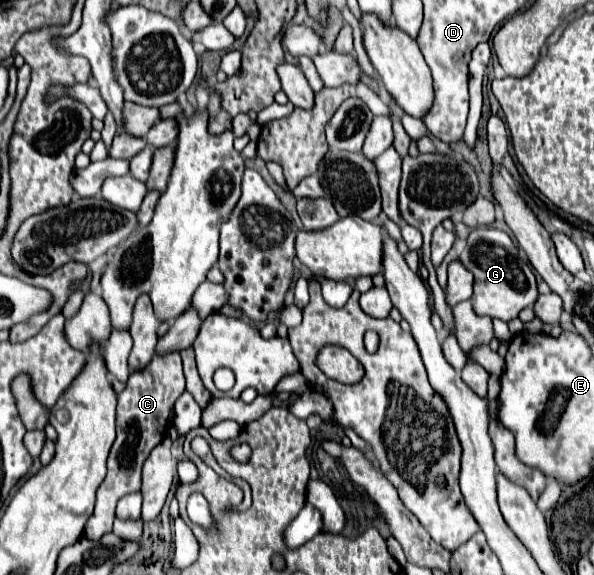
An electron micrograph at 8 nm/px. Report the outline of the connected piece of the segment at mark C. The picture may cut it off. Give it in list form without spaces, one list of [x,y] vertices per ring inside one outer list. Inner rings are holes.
[[[170,352],[164,356],[154,356],[146,368],[130,374],[126,388],[118,394],[118,418],[116,418],[116,440],[108,456],[108,474],[96,492],[96,508],[84,526],[84,538],[100,540],[104,534],[112,532],[114,508],[116,502],[140,488],[142,464],[148,458],[150,450],[158,446],[164,438],[170,408],[178,396],[186,390],[180,352]]]

